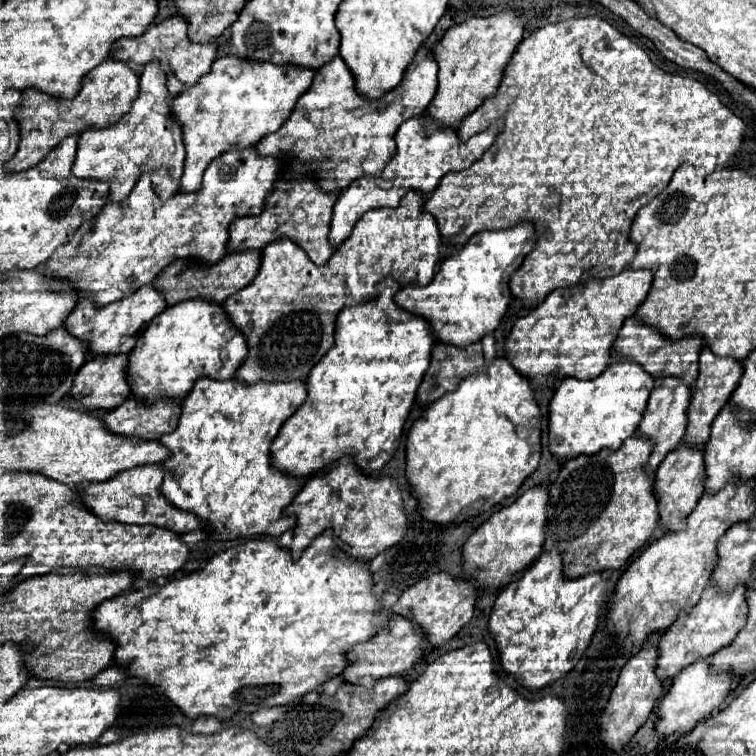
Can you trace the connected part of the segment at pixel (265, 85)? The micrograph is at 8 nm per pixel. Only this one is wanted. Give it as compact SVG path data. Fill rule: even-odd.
M235 53L219 57L205 77L201 77L195 85L181 91L179 97L173 101L173 115L183 125L183 141L187 151L185 171L183 171L179 191L185 191L185 193L197 191L201 187L203 171L207 169L211 159L229 151L231 145L249 147L249 145L255 145L267 133L277 131L285 123L285 119L291 115L301 93L309 89L309 83L313 83L313 75L315 75L315 69L297 67L297 65L275 65L269 61L251 61Z

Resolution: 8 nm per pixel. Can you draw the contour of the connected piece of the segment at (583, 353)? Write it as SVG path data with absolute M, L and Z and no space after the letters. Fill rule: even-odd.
M625 267L619 275L597 279L589 271L573 287L563 287L551 291L545 301L537 303L525 317L517 319L511 335L505 343L507 357L521 375L535 381L535 385L551 387L551 375L593 379L605 365L611 363L613 341L627 317L631 317L637 307L645 301L653 283L653 273L649 269Z

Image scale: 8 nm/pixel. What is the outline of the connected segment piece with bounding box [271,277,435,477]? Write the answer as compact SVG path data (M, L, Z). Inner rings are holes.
M385 277L381 283L377 283L375 289L377 295L373 299L365 301L363 305L345 307L339 313L335 345L311 369L307 377L309 395L305 403L283 423L279 435L271 445L271 461L279 471L289 471L295 477L309 477L341 455L351 455L365 473L373 473L381 469L395 453L395 443L401 437L411 405L415 403L417 387L429 367L435 337L425 317L417 317L395 305L393 295L401 289L397 279Z

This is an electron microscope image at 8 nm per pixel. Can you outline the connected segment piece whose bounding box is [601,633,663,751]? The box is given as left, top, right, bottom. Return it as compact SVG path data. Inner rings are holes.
M651 633L647 637L647 641L643 643L641 651L629 657L627 665L619 673L619 681L601 715L601 739L615 751L619 751L635 735L635 731L647 721L657 699L661 697L663 685L661 685L661 679L657 677L657 659L659 659L657 643L659 643L659 639L661 639L661 633Z

